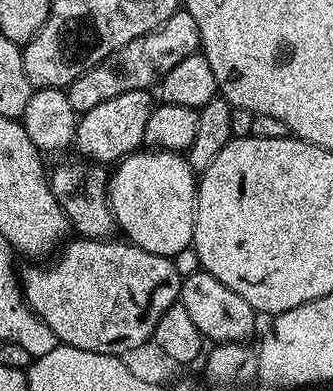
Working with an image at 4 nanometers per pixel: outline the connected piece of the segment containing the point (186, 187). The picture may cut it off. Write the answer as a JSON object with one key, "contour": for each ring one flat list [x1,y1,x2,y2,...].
{"contour":[[142,148,116,163,109,179,109,206,117,221,120,233,133,245,152,254,172,258,193,244,193,215,197,213,197,183,195,171,189,166,188,157,175,150]]}

